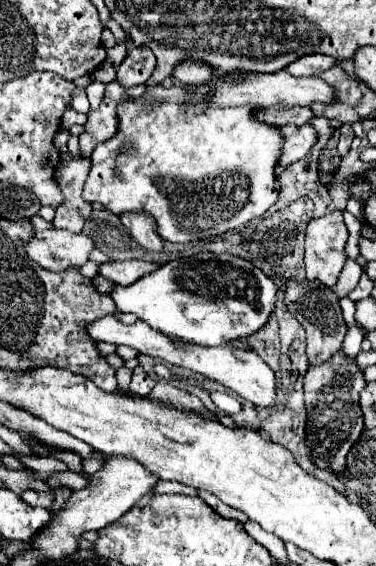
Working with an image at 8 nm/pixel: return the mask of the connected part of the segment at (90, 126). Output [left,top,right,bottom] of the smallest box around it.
[80,81,146,157]

